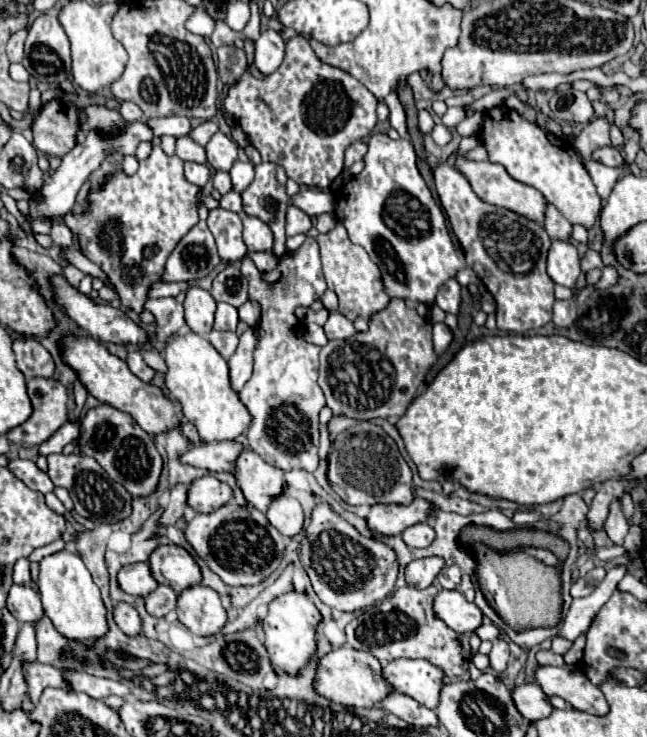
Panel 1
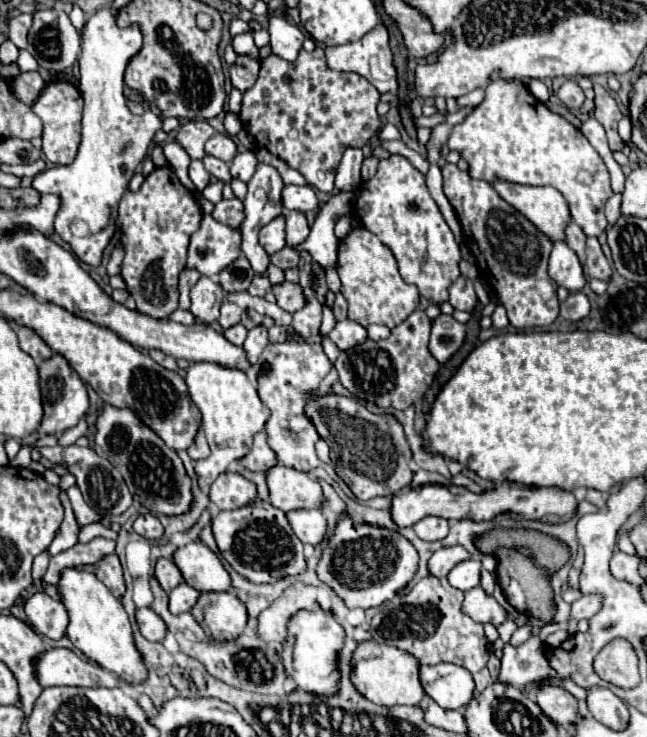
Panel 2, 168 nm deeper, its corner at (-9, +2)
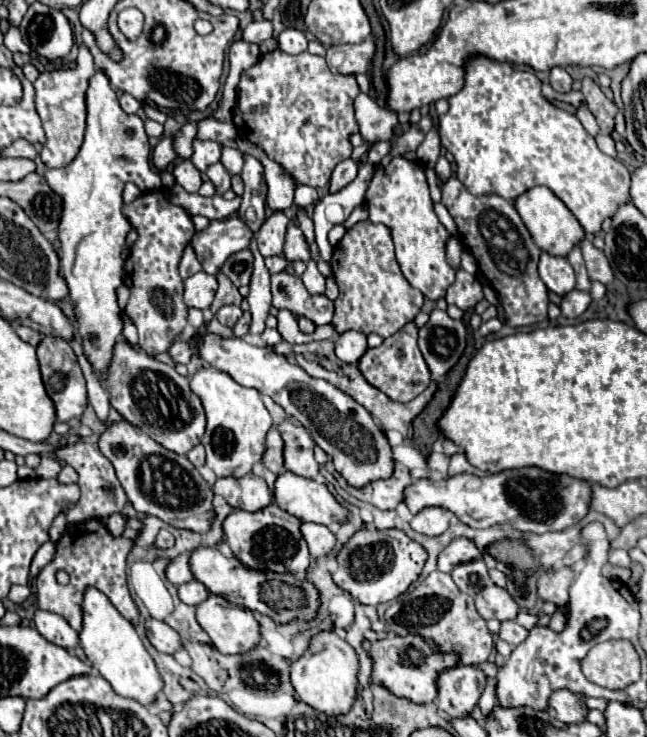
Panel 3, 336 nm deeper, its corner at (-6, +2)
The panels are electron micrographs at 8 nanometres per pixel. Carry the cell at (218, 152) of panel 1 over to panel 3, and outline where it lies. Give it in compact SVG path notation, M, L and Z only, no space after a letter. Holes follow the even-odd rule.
M195 140L193 142L193 156L191 156L191 162L201 170L205 172L205 168L209 164L215 164L221 160L221 144L219 142L213 142L213 140Z

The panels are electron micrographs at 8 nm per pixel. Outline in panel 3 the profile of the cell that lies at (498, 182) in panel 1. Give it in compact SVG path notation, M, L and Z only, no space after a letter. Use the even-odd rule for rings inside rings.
M535 186L535 188L523 192L519 198L515 198L513 206L519 212L519 216L523 218L529 234L535 238L535 244L553 256L567 256L571 246L579 244L581 238L585 236L583 228L579 226L577 218L571 214L571 210L547 186Z

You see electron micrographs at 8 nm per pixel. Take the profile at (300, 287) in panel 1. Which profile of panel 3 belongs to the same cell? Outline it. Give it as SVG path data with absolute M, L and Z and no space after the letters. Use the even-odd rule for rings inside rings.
M283 418L277 426L279 434L283 436L283 458L285 470L299 474L303 478L315 478L319 474L319 464L313 458L313 440L305 426L295 422L293 418Z

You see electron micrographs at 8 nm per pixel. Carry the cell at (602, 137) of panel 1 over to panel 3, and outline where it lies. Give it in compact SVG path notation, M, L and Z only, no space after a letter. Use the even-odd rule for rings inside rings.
M583 84L581 92L585 94L585 100L587 100L587 106L589 110L593 112L593 116L597 118L597 124L601 128L601 134L611 134L613 132L613 118L617 114L617 106L613 100L609 100L599 84Z

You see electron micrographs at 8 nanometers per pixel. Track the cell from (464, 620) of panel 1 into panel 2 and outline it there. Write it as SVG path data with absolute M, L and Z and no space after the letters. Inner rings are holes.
M480 586L468 590L464 596L466 598L462 604L462 612L468 614L472 620L476 620L480 624L490 622L490 624L498 626L508 618L506 610L496 602L496 598L488 596Z

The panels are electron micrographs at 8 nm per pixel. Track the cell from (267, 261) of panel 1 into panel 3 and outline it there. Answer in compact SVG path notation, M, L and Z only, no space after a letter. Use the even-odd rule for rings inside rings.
M287 272L273 274L271 292L275 308L287 308L293 314L307 316L317 326L329 324L333 318L333 302L325 294L311 296L299 276L289 276Z

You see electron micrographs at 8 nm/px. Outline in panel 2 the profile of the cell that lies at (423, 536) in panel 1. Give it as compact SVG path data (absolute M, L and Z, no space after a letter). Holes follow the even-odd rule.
M426 516L414 524L414 532L426 542L442 540L448 534L448 520L438 516Z

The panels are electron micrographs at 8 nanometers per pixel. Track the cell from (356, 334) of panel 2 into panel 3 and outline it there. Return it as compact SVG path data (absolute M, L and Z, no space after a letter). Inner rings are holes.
M347 330L339 334L339 338L335 340L335 354L339 360L347 364L357 364L357 360L365 354L365 350L367 350L367 336L363 332Z

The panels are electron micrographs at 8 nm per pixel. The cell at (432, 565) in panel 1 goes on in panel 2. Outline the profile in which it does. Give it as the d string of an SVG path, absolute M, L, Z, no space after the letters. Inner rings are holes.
M448 546L448 548L440 548L438 552L432 554L430 562L428 562L428 570L432 576L448 576L448 572L462 560L468 560L470 552L464 546Z

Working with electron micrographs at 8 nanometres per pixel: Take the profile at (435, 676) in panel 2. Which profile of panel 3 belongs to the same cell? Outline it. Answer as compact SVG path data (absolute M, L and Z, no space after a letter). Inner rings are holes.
M477 666L445 668L437 678L437 706L447 716L469 716L485 688L485 676Z

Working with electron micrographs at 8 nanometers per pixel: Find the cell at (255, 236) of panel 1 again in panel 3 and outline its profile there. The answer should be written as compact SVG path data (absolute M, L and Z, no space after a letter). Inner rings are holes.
M273 212L261 226L257 234L257 246L265 258L283 254L283 240L285 240L287 224L289 224L289 218L283 212Z

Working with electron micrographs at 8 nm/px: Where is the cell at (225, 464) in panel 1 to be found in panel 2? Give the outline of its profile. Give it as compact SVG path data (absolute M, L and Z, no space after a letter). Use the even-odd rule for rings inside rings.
M264 432L256 434L256 438L254 438L254 446L252 446L252 452L250 452L248 456L244 456L240 462L242 462L246 468L254 470L254 472L266 472L266 470L270 470L272 466L278 464L276 454L274 454L274 450L270 450Z

